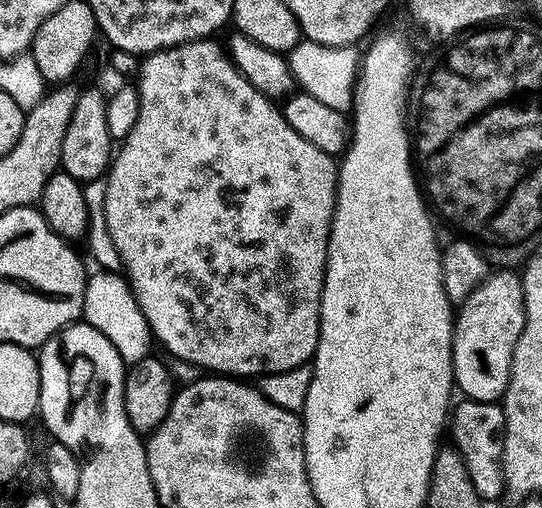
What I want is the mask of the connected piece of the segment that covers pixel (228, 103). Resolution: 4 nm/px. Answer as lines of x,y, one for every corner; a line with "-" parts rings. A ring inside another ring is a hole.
205,38
199,40
188,40
184,44
174,45
172,48
158,49
143,57
142,63
138,68
138,89
140,95
140,105
138,106
138,118
134,123
127,137
122,140
118,151
106,173
106,183
104,184
104,221
108,227
110,238
120,255
120,265
123,275
128,284
132,287
134,298
150,326
155,343
160,344
174,356
177,361
188,361
191,365
200,370
207,370
212,374
223,374
229,378
252,378
259,377
264,373
278,373
290,371
300,365
307,365
315,357
316,347
320,344
320,299
324,293
324,275
328,269
328,244
332,241
332,221
336,218
336,197
338,195
338,164
329,153
323,152
314,142
302,138
294,126
284,117
281,105
275,99
262,94
261,90
255,89
247,81
239,69
232,63
232,59
226,51
223,43
215,44
215,39

